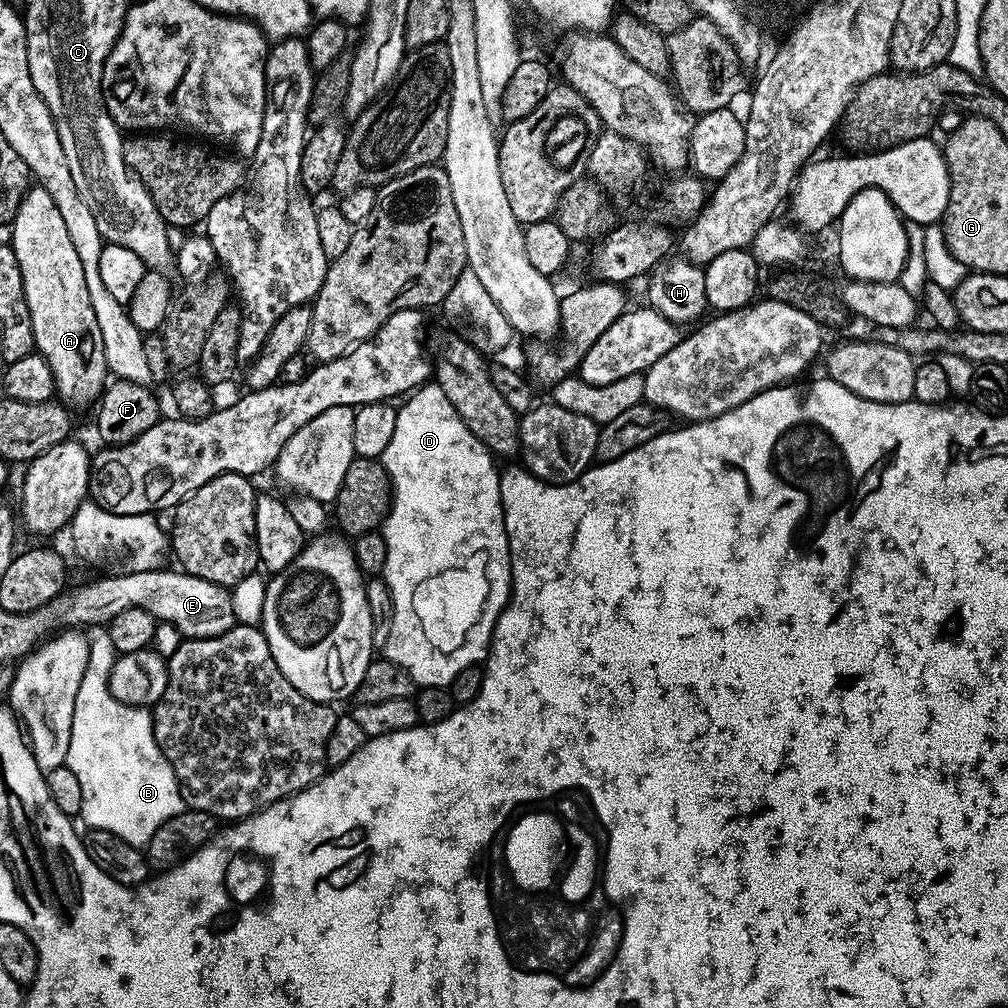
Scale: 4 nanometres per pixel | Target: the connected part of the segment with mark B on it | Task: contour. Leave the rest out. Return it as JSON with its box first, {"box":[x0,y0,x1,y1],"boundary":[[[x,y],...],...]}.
{"box":[66,634,186,846],"boundary":[[[106,634],[91,637],[88,669],[82,678],[82,686],[78,686],[78,698],[74,698],[74,726],[70,730],[66,767],[78,774],[78,783],[82,786],[80,816],[89,829],[101,828],[131,844],[147,846],[154,830],[171,816],[185,811],[186,805],[180,793],[180,782],[152,733],[151,711],[118,702],[110,694],[108,672],[116,658],[117,653],[112,651],[112,643]]]}

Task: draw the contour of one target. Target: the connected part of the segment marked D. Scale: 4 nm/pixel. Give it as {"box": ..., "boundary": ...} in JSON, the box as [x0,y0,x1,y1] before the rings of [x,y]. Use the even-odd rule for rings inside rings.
{"box":[382,384,512,688],"boundary":[[[421,384],[404,402],[396,413],[398,426],[394,426],[394,438],[390,438],[390,446],[386,446],[382,457],[394,493],[392,507],[382,525],[388,551],[382,579],[392,591],[394,622],[382,652],[386,659],[406,670],[413,685],[448,688],[458,673],[479,665],[487,657],[496,620],[510,599],[512,557],[508,555],[500,472],[493,453],[456,415],[450,398],[442,394],[437,384]],[[450,562],[448,572],[436,578],[438,582],[442,580],[442,586],[434,590],[432,574],[438,574],[442,564]]]}

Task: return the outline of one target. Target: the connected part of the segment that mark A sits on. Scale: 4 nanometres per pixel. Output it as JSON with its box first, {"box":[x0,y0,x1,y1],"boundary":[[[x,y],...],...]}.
{"box":[12,186,108,409],"boundary":[[[39,186],[29,187],[16,219],[12,221],[12,249],[22,270],[22,286],[26,294],[26,306],[30,306],[30,322],[34,326],[35,351],[44,357],[55,384],[54,392],[69,409],[95,405],[106,387],[108,363],[102,346],[102,330],[98,330],[98,318],[94,318],[94,306],[90,306],[90,290],[86,290],[86,274],[82,274],[82,262],[70,242],[70,233],[62,223],[62,214],[54,206],[54,198]]]}

